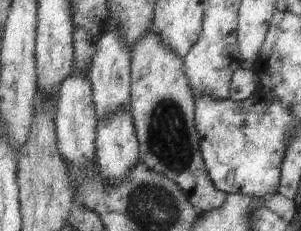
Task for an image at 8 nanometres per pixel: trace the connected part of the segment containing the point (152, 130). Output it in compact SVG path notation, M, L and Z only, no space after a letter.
M153 30L147 32L147 36L141 42L137 42L137 46L132 50L133 97L130 111L135 119L135 130L140 144L140 162L176 182L177 186L191 197L191 201L200 212L213 212L213 210L219 210L226 203L228 194L219 190L211 180L196 126L196 98L194 90L191 90L190 78L187 78L185 68L185 59L175 54L175 51L163 42L157 32L153 32Z

